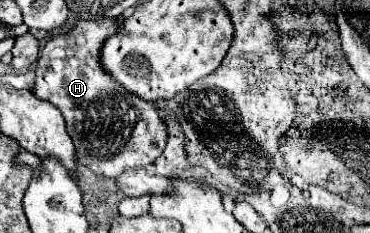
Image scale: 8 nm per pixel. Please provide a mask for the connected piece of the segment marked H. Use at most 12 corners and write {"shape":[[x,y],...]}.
{"shape":[[116,19],[78,21],[36,63],[78,161],[120,177],[162,155],[154,103],[100,65]]}

